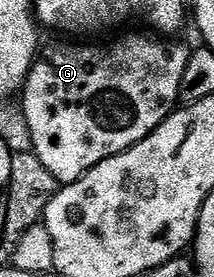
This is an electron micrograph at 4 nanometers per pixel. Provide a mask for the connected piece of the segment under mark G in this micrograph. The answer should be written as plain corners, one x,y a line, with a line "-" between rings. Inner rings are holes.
154,34
146,35
150,36
126,36
123,40
118,40
115,44
108,45
107,48
81,48
78,44
62,44
59,48
48,49
46,56
44,52
44,54
35,59
34,67
31,68
30,73
26,76
26,83
22,86
20,107
24,118
28,122
28,130
32,134
34,156
40,158
40,162
44,162
48,174
52,174
52,178
56,178
59,185
65,186
76,182
85,172
92,170
100,162
104,162
108,158
112,158
116,154
136,146
144,138
148,138
148,134
152,134
152,130
160,127
168,119
170,113
175,111
176,105
179,103
180,86
184,82
184,66
188,66
191,49
189,47
185,48
182,44
174,44
169,52
166,49
165,42
162,41
165,39

